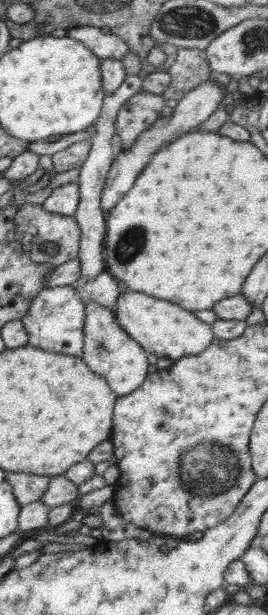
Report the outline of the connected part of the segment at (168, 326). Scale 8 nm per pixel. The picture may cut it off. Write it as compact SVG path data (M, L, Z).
M128 291L121 294L113 311L120 326L142 348L150 354L156 354L159 358L167 357L173 362L184 356L202 353L217 338L212 332L212 324L200 321L193 311L182 309L170 301L148 297L144 293Z

